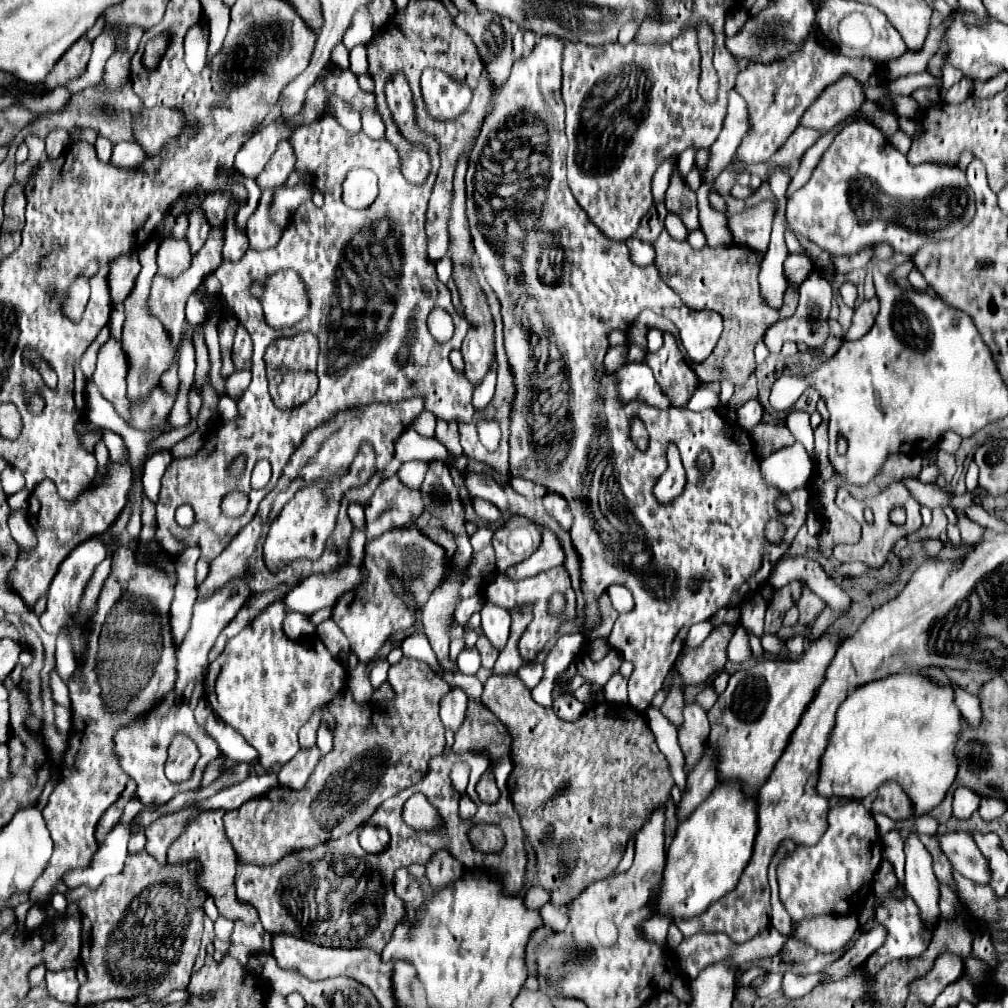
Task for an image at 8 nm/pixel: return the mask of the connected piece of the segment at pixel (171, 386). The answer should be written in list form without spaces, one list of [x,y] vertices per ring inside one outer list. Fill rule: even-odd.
[[[175,355],[175,367],[171,367],[163,377],[161,377],[161,389],[167,389],[167,393],[173,393],[173,397],[177,397],[179,391],[179,377],[177,377],[177,357]]]

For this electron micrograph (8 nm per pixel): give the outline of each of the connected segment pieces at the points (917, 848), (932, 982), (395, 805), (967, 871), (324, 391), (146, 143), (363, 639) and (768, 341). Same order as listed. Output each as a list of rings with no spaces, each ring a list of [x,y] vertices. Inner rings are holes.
[[[915,831],[905,839],[905,855],[905,889],[921,909],[925,927],[933,929],[939,919],[939,881],[931,869],[931,855]]]
[[[943,953],[927,975],[923,975],[911,983],[911,991],[915,991],[931,1007],[933,1001],[937,999],[937,995],[947,985],[951,985],[963,977],[963,967],[965,967],[963,957],[959,957],[955,953]]]
[[[443,749],[441,755],[433,757],[429,761],[429,769],[423,775],[423,779],[413,785],[411,789],[403,789],[403,793],[397,793],[395,797],[387,799],[383,805],[377,809],[377,825],[389,829],[391,835],[391,853],[381,853],[381,855],[369,855],[361,851],[361,869],[337,869],[337,899],[325,899],[325,885],[321,887],[321,911],[317,909],[317,903],[311,905],[309,901],[297,901],[305,899],[301,893],[301,887],[289,887],[283,885],[283,873],[279,869],[271,869],[271,865],[259,867],[259,865],[249,865],[249,863],[237,863],[237,875],[235,875],[235,887],[237,887],[237,897],[241,903],[253,905],[261,925],[269,933],[295,933],[307,941],[313,941],[317,945],[325,947],[367,947],[375,949],[381,953],[381,949],[387,945],[387,941],[393,935],[393,929],[403,917],[403,905],[395,897],[393,891],[393,875],[399,867],[409,867],[413,863],[425,865],[427,859],[433,855],[433,851],[447,849],[455,859],[459,859],[463,865],[475,867],[487,863],[487,855],[477,851],[469,839],[467,839],[467,829],[471,821],[461,819],[459,815],[459,793],[451,787],[449,783],[449,769],[453,761],[467,761],[471,767],[471,779],[475,781],[489,769],[487,753],[463,753],[457,755],[451,749]],[[413,793],[423,793],[429,803],[437,809],[443,825],[435,829],[435,833],[421,833],[411,829],[401,813],[403,813],[403,803],[413,795]]]
[[[943,833],[939,835],[939,847],[947,855],[955,871],[979,885],[989,883],[991,871],[987,867],[987,859],[981,855],[969,833]]]
[[[403,73],[389,77],[385,97],[393,123],[405,133],[405,139],[423,143],[429,149],[433,169],[427,181],[421,187],[405,181],[399,171],[397,151],[385,139],[373,141],[365,133],[349,133],[333,117],[321,117],[299,127],[291,137],[291,145],[295,149],[297,169],[307,169],[313,175],[313,185],[323,193],[325,205],[317,209],[311,201],[303,203],[277,247],[267,251],[249,249],[239,261],[223,261],[215,271],[215,277],[221,281],[223,309],[235,315],[253,339],[253,379],[237,401],[239,419],[231,423],[219,421],[213,437],[207,437],[207,445],[199,453],[173,459],[167,467],[161,479],[161,501],[157,503],[157,541],[167,551],[175,549],[175,545],[181,545],[181,549],[199,545],[203,559],[215,559],[253,519],[257,505],[277,485],[283,467],[303,437],[345,407],[369,405],[373,401],[395,403],[419,395],[425,399],[425,409],[439,419],[471,421],[473,417],[471,395],[475,387],[465,375],[457,375],[449,363],[449,351],[461,347],[467,321],[455,311],[449,289],[437,279],[435,265],[425,257],[425,211],[439,169],[439,143],[419,129],[413,95]],[[355,167],[371,169],[379,177],[379,195],[369,209],[349,209],[343,205],[341,185],[345,175]],[[279,269],[303,271],[303,283],[307,283],[309,295],[307,317],[282,331],[265,323],[259,299],[249,293],[253,281],[263,281]],[[369,277],[379,289],[379,301],[375,289],[367,289]],[[433,307],[441,307],[453,317],[455,335],[449,343],[437,343],[427,329],[427,315]],[[409,319],[417,319],[417,327],[411,329]],[[303,321],[309,321],[305,331],[317,335],[321,345],[317,363],[319,389],[301,407],[277,409],[267,389],[263,351],[273,339],[296,335]],[[405,341],[411,343],[409,357],[403,367],[397,367],[395,357]],[[237,457],[245,457],[245,471],[239,479],[229,473],[229,465]],[[259,459],[271,463],[273,477],[265,489],[255,491],[251,487],[251,471]],[[231,491],[241,491],[249,499],[247,511],[235,519],[225,517],[221,511],[221,501]],[[185,503],[195,511],[195,523],[187,529],[173,521],[175,509]]]
[[[167,107],[137,109],[133,115],[133,139],[147,155],[157,155],[159,149],[183,129],[183,113]]]
[[[417,527],[409,529],[391,529],[385,535],[367,541],[365,545],[365,559],[361,567],[361,583],[347,591],[333,607],[333,619],[343,629],[349,639],[351,651],[363,661],[369,663],[371,657],[381,649],[381,645],[389,639],[391,633],[399,629],[409,629],[415,623],[413,611],[409,605],[399,597],[391,583],[389,575],[395,575],[405,581],[405,589],[413,595],[415,607],[421,609],[427,597],[443,585],[443,577],[447,577],[447,565],[451,561],[445,559],[445,549],[425,537]],[[405,577],[411,577],[407,581]]]
[[[813,271],[811,277],[807,281],[803,281],[803,285],[799,287],[799,307],[797,307],[797,311],[789,319],[779,319],[777,323],[773,323],[767,329],[767,333],[763,337],[767,349],[771,353],[779,353],[785,341],[793,341],[793,343],[803,341],[803,343],[813,345],[813,347],[823,345],[825,337],[827,337],[827,331],[829,331],[827,317],[829,317],[829,311],[831,311],[831,299],[833,299],[831,285],[817,271]]]

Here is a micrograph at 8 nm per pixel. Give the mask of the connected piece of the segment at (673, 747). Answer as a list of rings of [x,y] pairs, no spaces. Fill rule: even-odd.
[[[649,707],[645,711],[645,715],[647,715],[649,727],[651,727],[651,731],[653,731],[655,739],[657,739],[657,745],[659,745],[661,753],[667,757],[667,761],[671,765],[671,773],[673,773],[675,785],[679,787],[679,791],[683,791],[687,773],[683,771],[685,757],[683,757],[683,751],[681,751],[681,747],[677,743],[677,729],[655,707]]]

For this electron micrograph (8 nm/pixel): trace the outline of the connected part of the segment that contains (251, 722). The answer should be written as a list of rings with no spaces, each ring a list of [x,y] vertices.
[[[283,601],[273,603],[259,619],[253,621],[251,627],[243,629],[237,637],[233,637],[225,651],[209,665],[209,673],[205,675],[205,699],[211,705],[213,713],[229,723],[235,731],[239,731],[251,747],[259,753],[259,763],[269,767],[271,763],[287,763],[297,751],[297,733],[299,727],[309,719],[315,707],[327,705],[335,695],[339,695],[345,687],[345,667],[331,657],[331,653],[317,639],[291,641],[285,637],[281,623],[285,619]]]

